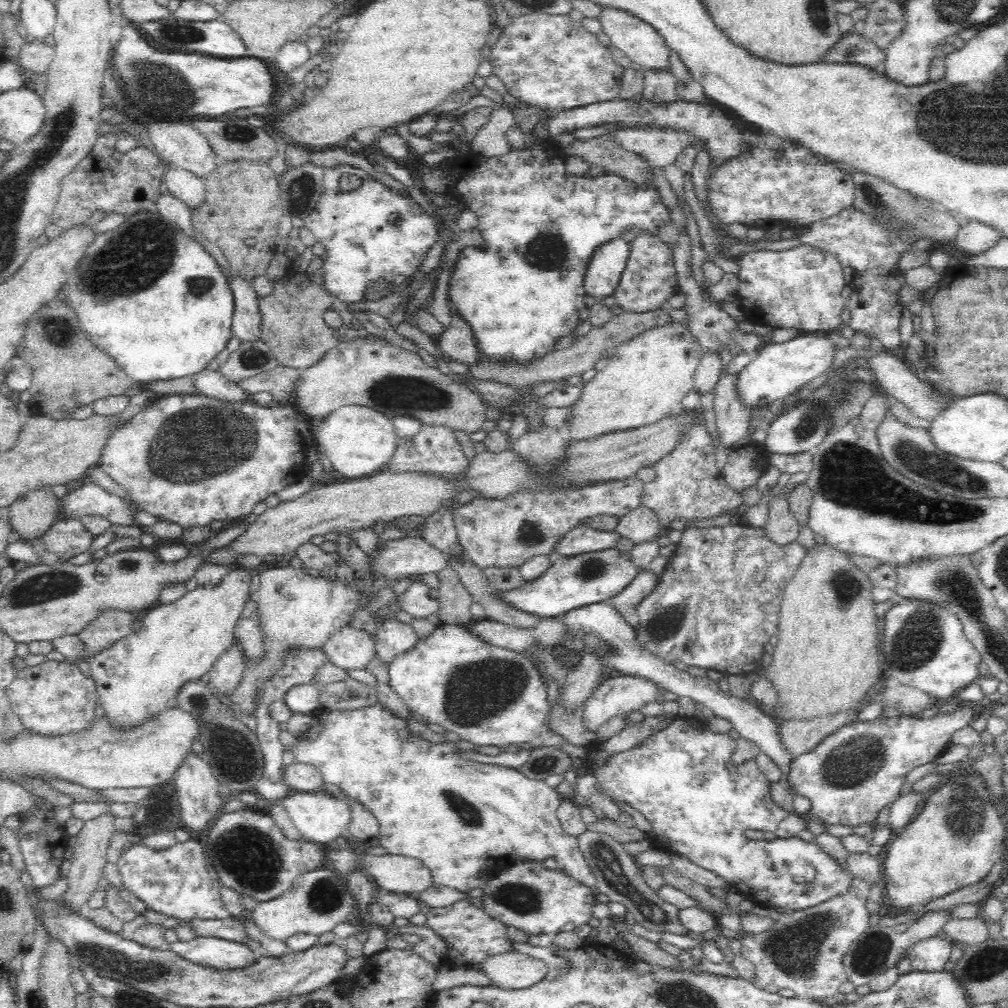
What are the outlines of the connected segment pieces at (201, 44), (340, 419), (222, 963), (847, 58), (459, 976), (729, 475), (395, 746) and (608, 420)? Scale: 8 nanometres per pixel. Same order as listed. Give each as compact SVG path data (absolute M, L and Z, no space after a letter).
M173 16L162 19L162 22L150 22L138 25L142 36L156 48L166 52L196 52L196 54L210 54L220 58L242 58L246 56L246 45L238 33L222 18L214 18L210 22L194 22L179 20Z
M350 404L336 408L320 420L313 440L313 452L326 454L338 476L360 479L383 470L396 450L398 436L388 416L374 408Z
M194 937L188 942L174 942L167 947L177 956L218 971L243 969L257 962L244 943L218 937Z
M854 30L844 34L826 58L828 63L859 64L874 69L878 62L884 62L885 52Z
M437 967L436 978L432 982L434 993L452 989L458 986L496 987L490 978L478 970L464 970L463 968Z
M748 442L726 451L728 458L721 477L728 487L741 493L747 488L756 487L758 479L770 465L771 453L763 442Z
M379 702L374 706L367 706L366 708L357 708L353 711L324 711L317 716L318 721L312 721L310 728L298 736L296 742L291 746L286 747L290 751L295 760L301 763L311 764L318 769L325 784L332 784L338 786L341 792L345 792L350 799L362 804L378 821L379 832L376 838L378 845L386 850L388 854L399 856L408 856L421 860L422 865L426 866L431 873L431 880L433 886L448 886L453 890L468 893L470 890L476 888L483 888L491 880L492 869L501 872L506 869L509 864L516 864L518 862L537 861L542 863L546 858L556 858L558 861L558 869L567 876L574 878L574 880L584 884L587 888L596 891L596 880L589 865L585 862L583 855L580 853L577 846L577 838L573 838L563 832L560 821L557 818L557 809L564 800L564 796L558 794L555 789L550 787L546 781L532 780L515 769L506 768L504 766L484 764L478 762L468 761L456 755L456 743L446 742L437 745L431 743L427 739L417 737L408 729L408 719L400 718L392 711L386 709Z
M679 323L654 328L623 342L607 354L606 367L597 372L584 386L580 398L570 407L567 425L571 443L593 439L606 433L620 432L654 424L666 417L671 409L680 406L685 396L694 389L696 368L705 351L686 325Z

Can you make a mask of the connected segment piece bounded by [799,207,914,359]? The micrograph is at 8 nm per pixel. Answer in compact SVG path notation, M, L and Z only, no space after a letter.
M854 207L809 225L799 239L804 244L833 254L842 266L854 268L852 291L846 306L851 316L846 325L855 332L864 331L870 337L876 337L884 349L902 359L906 343L902 342L899 332L900 310L904 305L899 299L898 263L900 252L904 252L914 241L904 236L890 235L878 219L872 219Z

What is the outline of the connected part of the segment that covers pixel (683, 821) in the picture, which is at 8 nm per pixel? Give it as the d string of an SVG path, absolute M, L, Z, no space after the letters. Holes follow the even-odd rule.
M678 717L668 726L646 736L642 744L612 755L601 769L594 769L591 774L596 777L599 789L612 801L626 802L650 824L649 842L653 847L678 854L695 866L715 873L754 904L790 912L804 910L844 894L850 889L854 877L834 857L823 852L816 841L796 838L800 830L807 828L806 817L787 814L772 802L770 781L764 777L755 759L734 764L735 738L733 733L714 733L708 729L703 717ZM749 829L770 831L776 838L750 840L744 836Z

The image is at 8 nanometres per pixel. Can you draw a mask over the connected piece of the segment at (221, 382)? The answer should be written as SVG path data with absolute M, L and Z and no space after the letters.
M211 367L196 373L193 380L199 395L214 398L220 402L230 402L231 404L252 404L250 393L237 386L236 383L226 380L220 371Z

